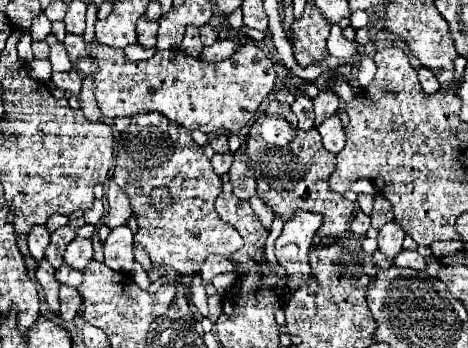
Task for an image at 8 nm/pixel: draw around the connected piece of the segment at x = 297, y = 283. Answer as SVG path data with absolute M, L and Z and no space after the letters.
M295 212L295 218L285 222L283 232L275 242L277 262L287 270L287 286L293 292L313 278L309 266L309 248L313 234L321 226L321 220L321 214Z

